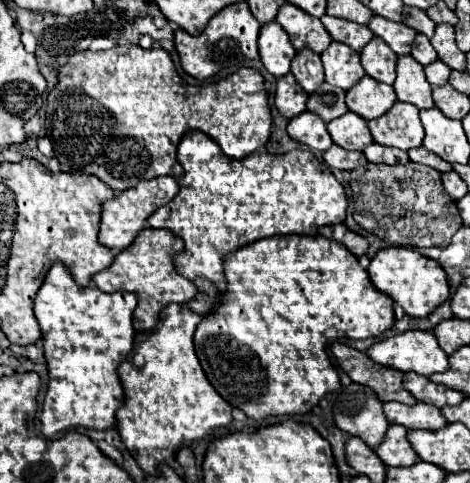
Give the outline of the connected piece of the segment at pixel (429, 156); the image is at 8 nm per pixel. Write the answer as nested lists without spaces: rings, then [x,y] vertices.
[[[423,147],[409,149],[407,153],[409,153],[409,159],[411,159],[411,161],[415,161],[415,163],[423,163],[423,165],[429,165],[429,167],[433,167],[433,169],[439,169],[441,173],[445,173],[445,171],[451,169],[451,163],[443,161],[443,159],[437,157],[435,153],[429,153],[429,151],[423,149]]]

